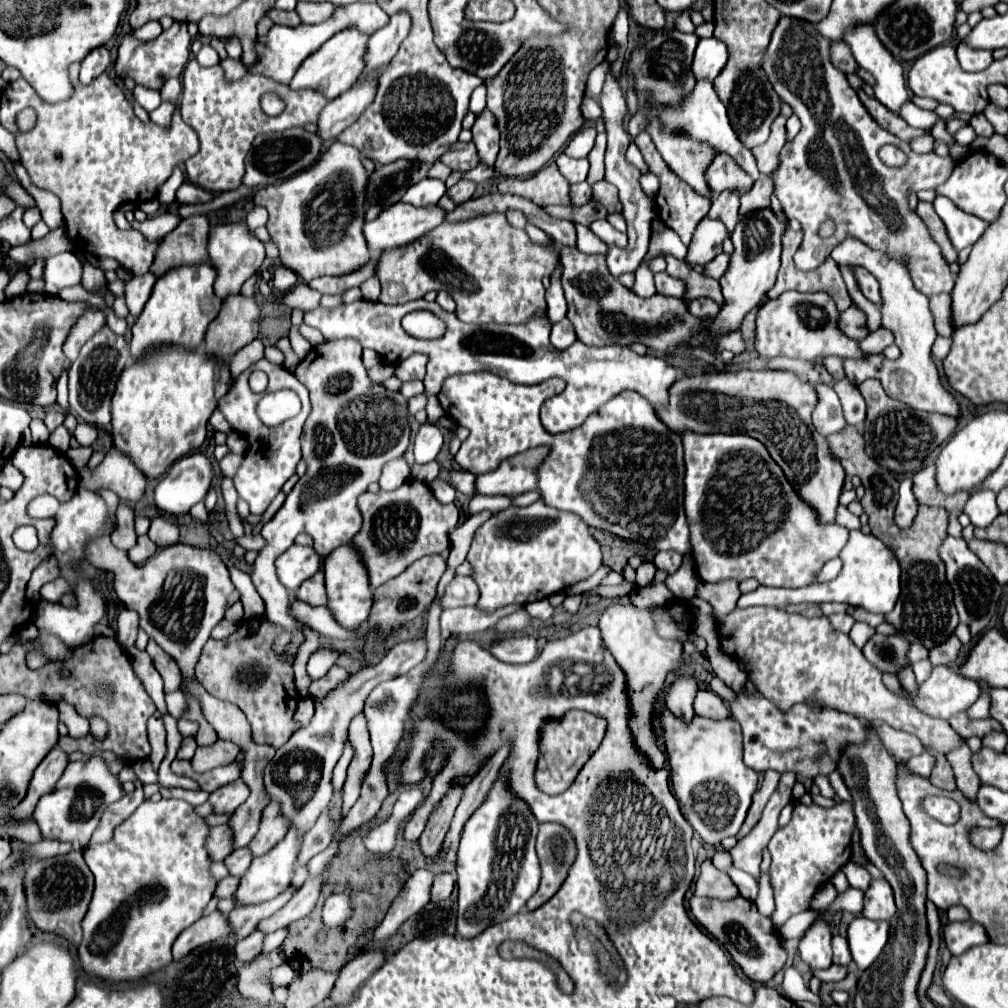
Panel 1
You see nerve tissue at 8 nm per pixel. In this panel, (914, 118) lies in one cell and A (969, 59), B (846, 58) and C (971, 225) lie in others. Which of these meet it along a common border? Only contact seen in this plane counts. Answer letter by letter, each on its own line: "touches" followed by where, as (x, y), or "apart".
A: apart
B: apart
C: apart

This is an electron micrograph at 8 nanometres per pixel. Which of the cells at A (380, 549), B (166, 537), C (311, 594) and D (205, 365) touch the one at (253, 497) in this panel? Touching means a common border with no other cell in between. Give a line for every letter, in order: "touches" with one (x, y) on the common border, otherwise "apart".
A: apart
B: apart
C: apart
D: touches (223, 396)

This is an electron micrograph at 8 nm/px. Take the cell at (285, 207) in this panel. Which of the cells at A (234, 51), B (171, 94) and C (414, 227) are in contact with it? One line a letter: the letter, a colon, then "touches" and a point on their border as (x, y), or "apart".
A: apart
B: apart
C: touches (366, 241)

